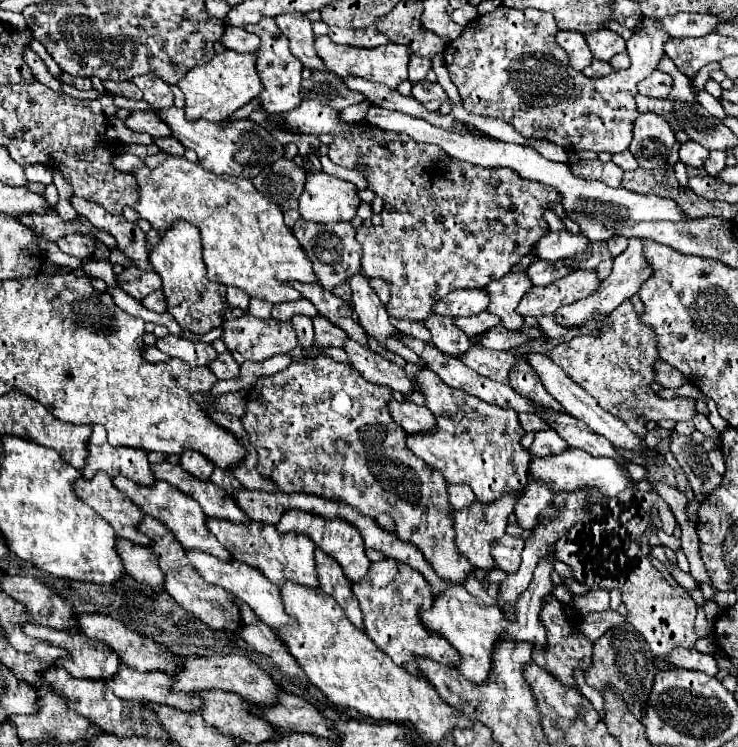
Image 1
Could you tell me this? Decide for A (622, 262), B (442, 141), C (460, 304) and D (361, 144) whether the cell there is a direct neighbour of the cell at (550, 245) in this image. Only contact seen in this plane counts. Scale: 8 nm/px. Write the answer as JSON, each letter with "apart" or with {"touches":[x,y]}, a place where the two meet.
{"A":"apart","B":{"touches":[586,236]},"C":"apart","D":{"touches":[538,240]}}

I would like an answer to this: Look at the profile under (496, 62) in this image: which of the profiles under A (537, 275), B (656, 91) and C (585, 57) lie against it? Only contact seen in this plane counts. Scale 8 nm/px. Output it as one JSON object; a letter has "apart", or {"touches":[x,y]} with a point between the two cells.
{"A":"apart","B":{"touches":[643,79]},"C":{"touches":[566,53]}}

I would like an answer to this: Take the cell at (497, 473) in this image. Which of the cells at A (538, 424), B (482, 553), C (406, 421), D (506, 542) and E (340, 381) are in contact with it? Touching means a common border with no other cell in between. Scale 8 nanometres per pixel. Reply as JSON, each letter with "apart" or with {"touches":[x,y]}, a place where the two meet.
{"A":{"touches":[519,423]},"B":{"touches":[499,497]},"C":{"touches":[429,429]},"D":"apart","E":{"touches":[425,461]}}

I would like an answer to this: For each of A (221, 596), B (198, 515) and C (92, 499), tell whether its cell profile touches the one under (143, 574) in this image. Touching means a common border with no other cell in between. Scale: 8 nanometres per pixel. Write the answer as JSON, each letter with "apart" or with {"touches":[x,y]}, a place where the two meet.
{"A":{"touches":[159,566]},"B":"apart","C":{"touches":[133,543]}}

